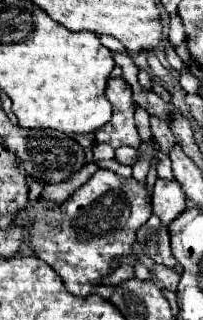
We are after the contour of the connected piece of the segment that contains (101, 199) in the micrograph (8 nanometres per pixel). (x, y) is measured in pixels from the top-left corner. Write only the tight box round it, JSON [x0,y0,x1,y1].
[17,170,153,296]

